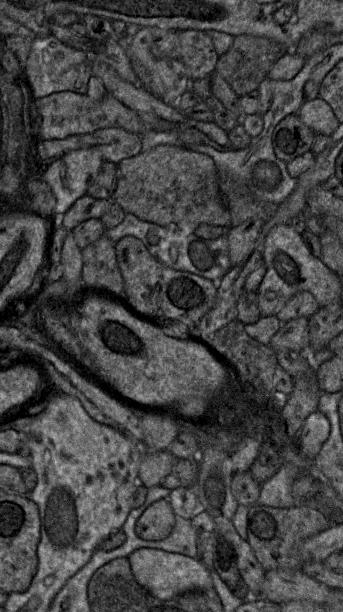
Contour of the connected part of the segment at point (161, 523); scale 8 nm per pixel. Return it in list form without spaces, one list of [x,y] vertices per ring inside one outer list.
[[[166,499],[152,503],[139,517],[135,525],[137,536],[146,541],[167,538],[176,523],[176,515]]]

